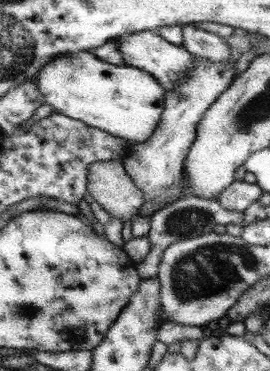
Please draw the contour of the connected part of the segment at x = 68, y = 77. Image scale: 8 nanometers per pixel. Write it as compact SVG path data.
M89 51L58 54L39 70L34 86L43 94L43 105L51 106L54 113L135 144L145 142L159 125L166 94L151 74L98 60Z

